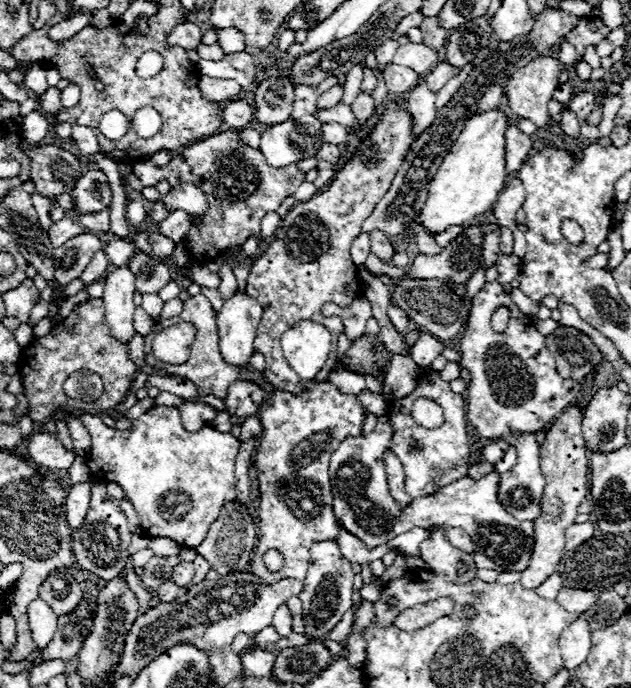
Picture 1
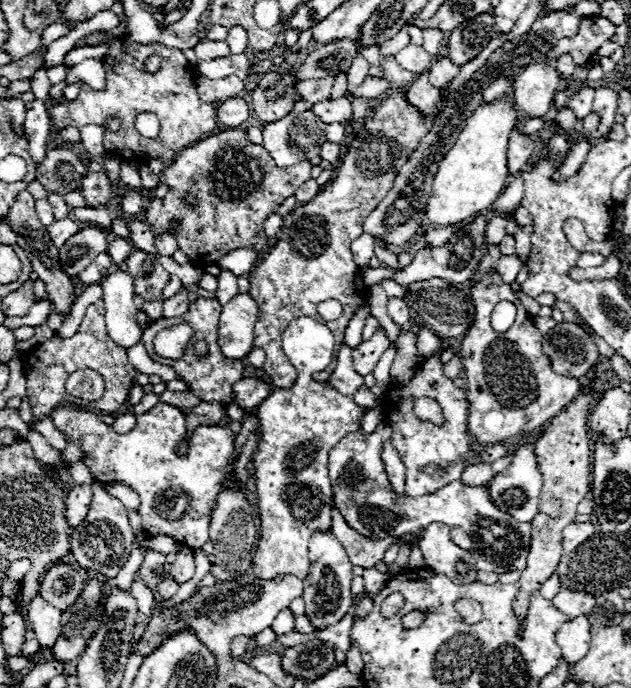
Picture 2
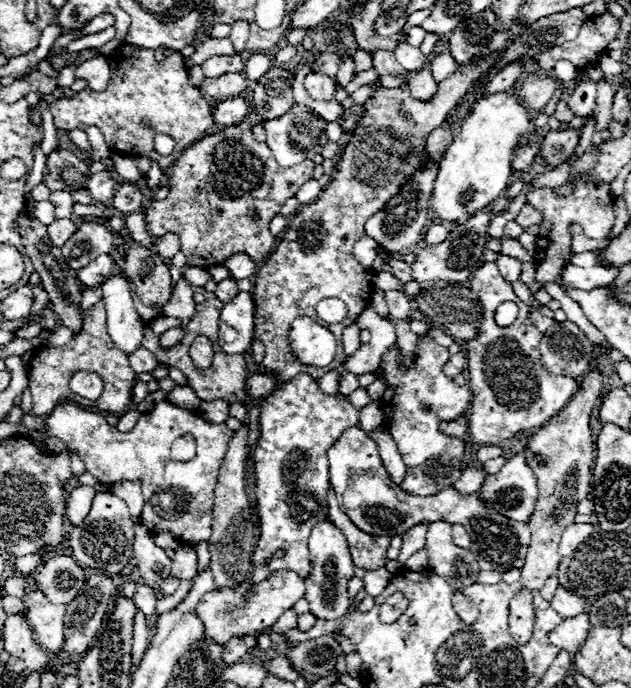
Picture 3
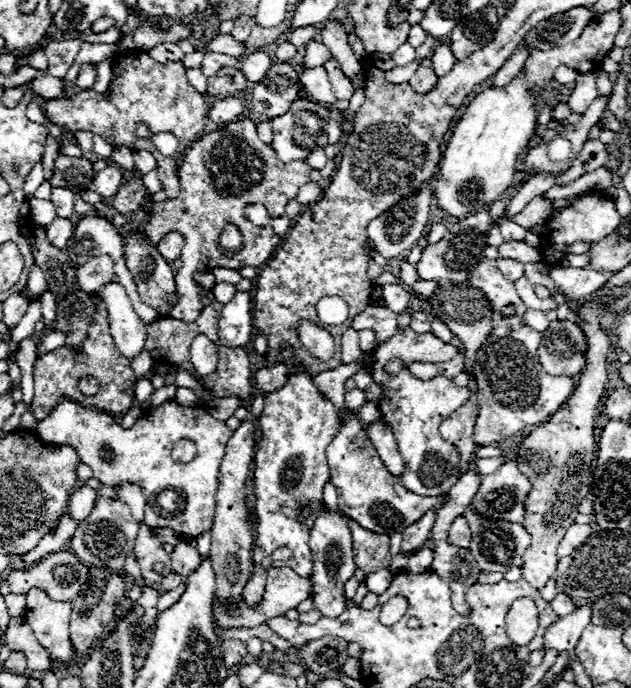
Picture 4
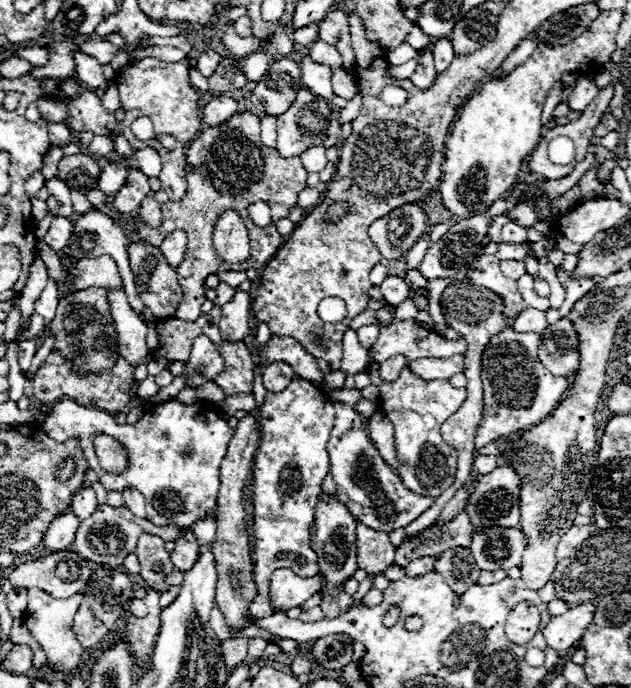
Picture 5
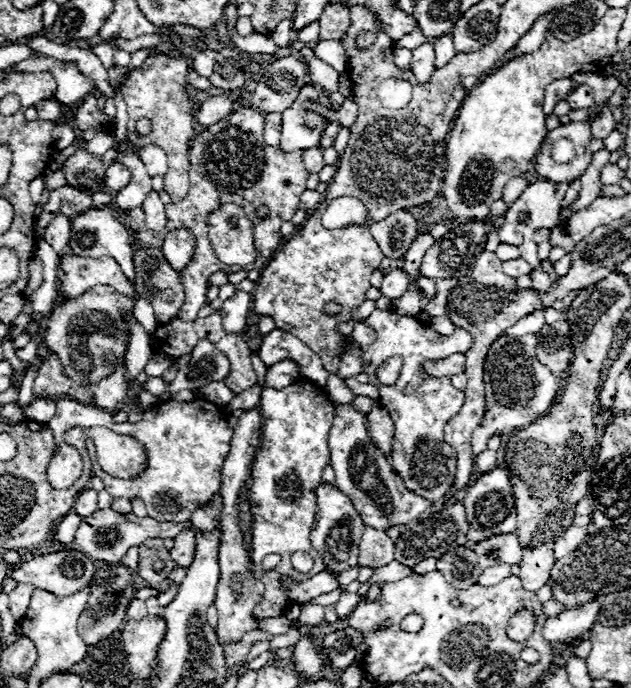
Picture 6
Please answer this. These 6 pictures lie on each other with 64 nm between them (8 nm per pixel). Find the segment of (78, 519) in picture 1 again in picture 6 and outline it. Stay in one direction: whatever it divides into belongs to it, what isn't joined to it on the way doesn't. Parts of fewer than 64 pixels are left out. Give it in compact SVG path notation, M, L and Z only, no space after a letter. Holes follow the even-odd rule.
M86 488L84 492L80 492L80 496L76 496L76 504L72 512L86 518L86 516L92 516L92 512L96 510L98 510L98 492L94 488Z

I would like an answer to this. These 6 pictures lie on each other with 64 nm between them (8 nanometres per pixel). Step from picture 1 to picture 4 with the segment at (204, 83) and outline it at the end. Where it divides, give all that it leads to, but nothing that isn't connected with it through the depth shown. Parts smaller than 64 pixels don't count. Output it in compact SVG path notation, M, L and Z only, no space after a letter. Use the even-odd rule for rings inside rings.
M222 68L216 76L208 78L208 86L206 86L206 94L216 96L216 98L224 98L224 96L234 96L242 90L246 90L248 80L244 78L244 74L240 70L234 68Z

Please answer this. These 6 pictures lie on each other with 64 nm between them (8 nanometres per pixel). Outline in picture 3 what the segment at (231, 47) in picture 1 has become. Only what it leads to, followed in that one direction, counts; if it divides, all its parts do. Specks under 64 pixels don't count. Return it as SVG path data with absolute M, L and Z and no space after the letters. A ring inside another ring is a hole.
M237 21L232 25L230 40L232 40L238 54L242 54L246 50L244 46L246 46L246 40L248 40L248 32L250 30L248 30L248 24L245 21Z

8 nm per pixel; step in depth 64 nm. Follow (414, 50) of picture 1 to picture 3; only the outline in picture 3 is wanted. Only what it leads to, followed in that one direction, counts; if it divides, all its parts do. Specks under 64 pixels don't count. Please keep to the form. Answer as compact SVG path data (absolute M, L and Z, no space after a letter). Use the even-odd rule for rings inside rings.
M410 44L398 46L398 48L394 50L394 54L396 54L398 64L400 64L404 70L408 70L408 72L418 72L420 68L426 66L426 56L424 56L422 50L416 48L416 46L410 46Z

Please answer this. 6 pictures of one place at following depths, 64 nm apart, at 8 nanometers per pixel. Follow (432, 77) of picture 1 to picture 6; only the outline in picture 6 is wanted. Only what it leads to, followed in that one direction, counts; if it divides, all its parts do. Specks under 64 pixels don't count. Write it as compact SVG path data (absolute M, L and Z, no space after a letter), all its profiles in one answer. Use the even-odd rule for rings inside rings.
M452 34L440 36L440 40L432 40L432 46L434 46L434 52L436 52L436 68L446 66L456 56Z

